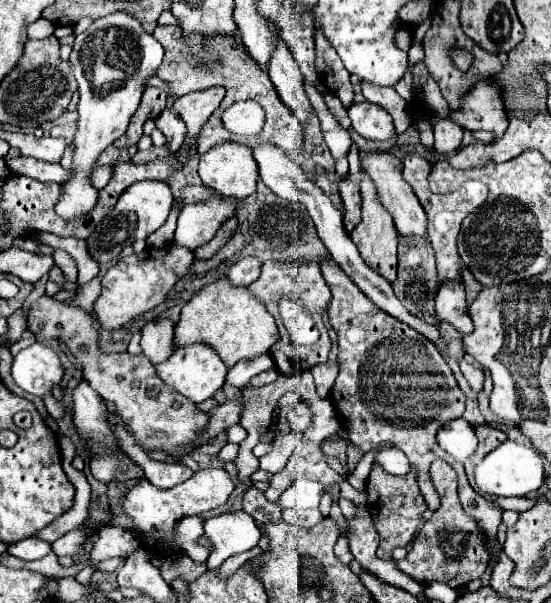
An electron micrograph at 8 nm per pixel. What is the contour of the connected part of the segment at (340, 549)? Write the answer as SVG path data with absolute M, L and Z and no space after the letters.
M341 536L341 538L337 540L337 544L335 544L335 554L337 554L337 558L339 558L343 564L349 564L349 562L353 560L347 542L349 542L349 540L347 540L345 536Z

